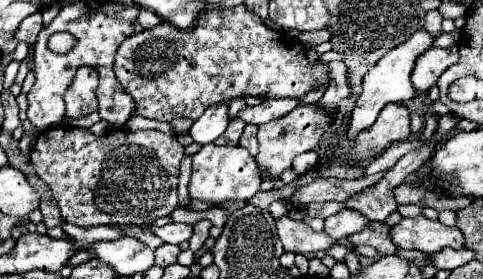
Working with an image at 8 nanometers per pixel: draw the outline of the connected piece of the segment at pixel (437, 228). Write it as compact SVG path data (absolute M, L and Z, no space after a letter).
M404 217L398 225L390 229L390 237L400 249L418 249L424 255L432 255L444 247L462 249L464 235L458 227L446 227L440 221L418 217Z

